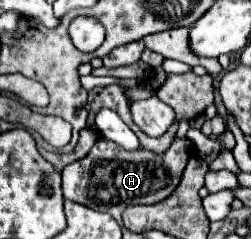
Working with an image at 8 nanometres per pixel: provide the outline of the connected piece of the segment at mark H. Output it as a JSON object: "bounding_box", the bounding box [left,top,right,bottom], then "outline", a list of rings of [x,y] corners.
{"bounding_box":[61,138,193,222],"outline":[[[101,138],[85,158],[65,166],[65,170],[61,172],[63,196],[87,208],[107,212],[117,222],[121,222],[121,214],[127,206],[155,204],[167,198],[181,182],[181,174],[191,156],[193,156],[193,150],[185,146],[185,138],[175,138],[163,154],[151,152],[147,148],[123,150],[115,142]]]}

